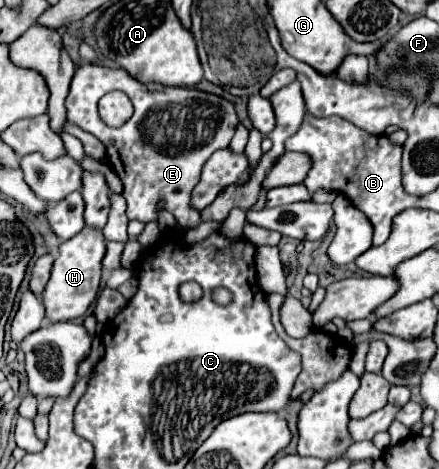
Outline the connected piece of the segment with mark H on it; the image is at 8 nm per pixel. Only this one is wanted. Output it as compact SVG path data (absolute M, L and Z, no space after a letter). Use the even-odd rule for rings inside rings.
M84 227L70 241L60 243L58 257L54 259L54 265L52 265L52 275L42 291L46 319L50 323L72 321L86 313L86 309L92 305L92 301L98 295L104 253L106 253L106 241L102 239L102 231L90 231L90 227Z

